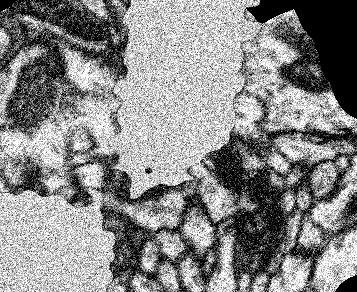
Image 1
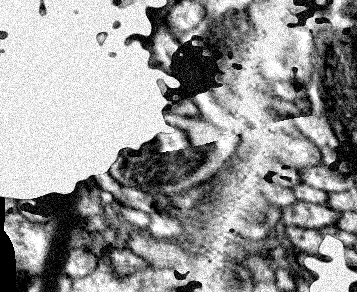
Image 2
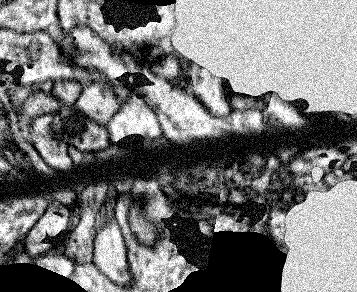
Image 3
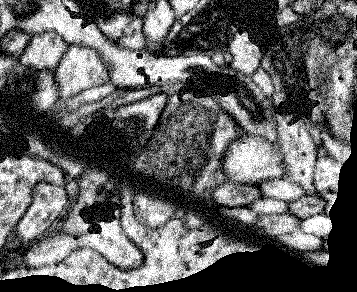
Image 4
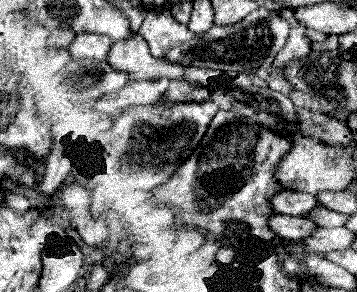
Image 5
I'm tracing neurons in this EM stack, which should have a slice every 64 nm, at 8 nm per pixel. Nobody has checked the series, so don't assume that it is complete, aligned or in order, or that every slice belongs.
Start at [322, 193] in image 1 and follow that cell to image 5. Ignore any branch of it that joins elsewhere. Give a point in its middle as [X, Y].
[339, 20]

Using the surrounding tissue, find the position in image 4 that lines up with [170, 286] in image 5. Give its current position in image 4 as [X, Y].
[154, 232]

